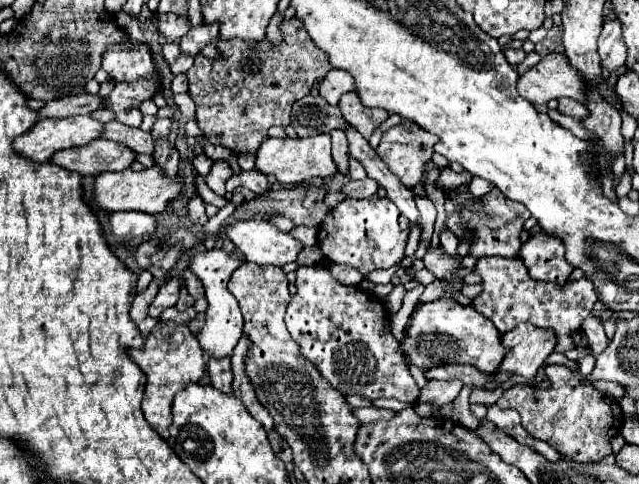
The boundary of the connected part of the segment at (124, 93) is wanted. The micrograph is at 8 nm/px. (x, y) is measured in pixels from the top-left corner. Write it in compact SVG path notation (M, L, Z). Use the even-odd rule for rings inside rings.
M155 79L135 81L135 83L115 83L115 89L109 97L103 99L105 109L109 109L119 123L125 123L129 127L141 125L141 111L137 103L151 99L157 91Z

